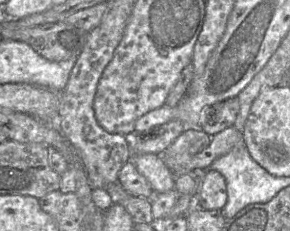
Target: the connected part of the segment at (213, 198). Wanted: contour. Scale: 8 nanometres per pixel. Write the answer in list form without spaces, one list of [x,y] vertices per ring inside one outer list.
[[[208,170],[195,195],[195,206],[206,210],[221,210],[227,198],[224,176],[216,170]]]

